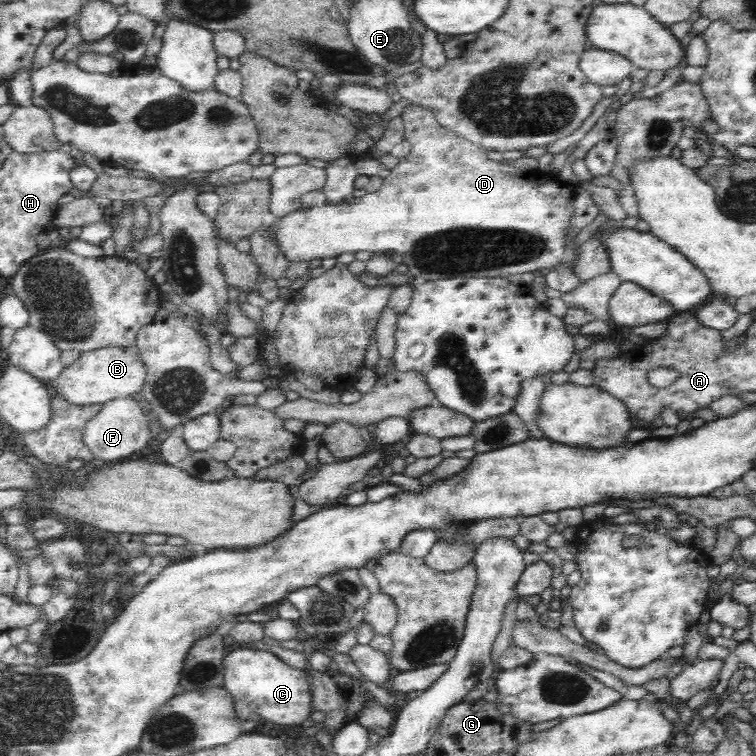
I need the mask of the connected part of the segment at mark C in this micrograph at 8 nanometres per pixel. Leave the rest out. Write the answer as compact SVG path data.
M249 646L235 649L224 657L223 673L222 685L233 700L247 702L252 711L268 722L294 726L308 720L313 713L313 692L307 670L288 666L270 651L254 650Z

